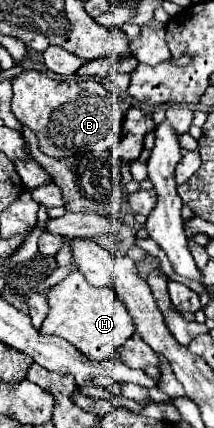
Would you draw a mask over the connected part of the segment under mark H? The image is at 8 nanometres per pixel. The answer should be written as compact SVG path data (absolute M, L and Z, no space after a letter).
M71 272L65 280L61 280L49 292L47 302L49 314L43 320L41 332L65 338L91 360L111 358L113 350L123 346L123 342L127 342L135 334L135 322L125 306L117 300L115 292L111 288L91 286L79 272Z

